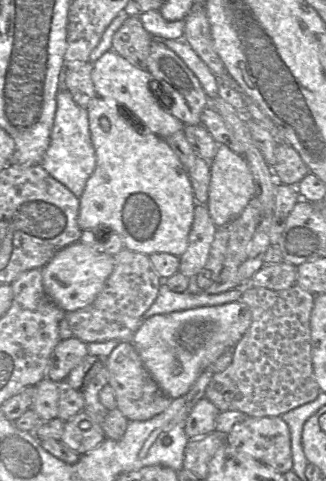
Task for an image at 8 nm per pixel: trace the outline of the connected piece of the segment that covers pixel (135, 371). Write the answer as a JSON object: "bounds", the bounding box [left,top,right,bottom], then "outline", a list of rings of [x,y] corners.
{"bounds":[105,342,170,421],"outline":[[[121,342],[105,359],[108,384],[113,388],[117,408],[129,421],[146,421],[165,411],[170,398],[146,369],[132,342]]]}

